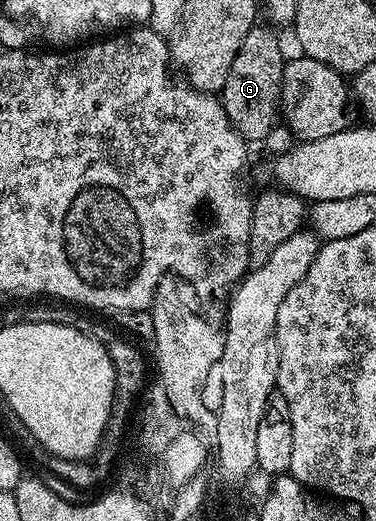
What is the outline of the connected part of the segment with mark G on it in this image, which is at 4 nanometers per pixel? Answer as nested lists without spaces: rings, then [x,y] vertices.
[[[254,26],[250,34],[242,38],[242,46],[238,46],[238,54],[234,54],[234,62],[230,65],[230,74],[226,75],[222,91],[226,118],[248,142],[263,142],[277,123],[280,82],[286,63],[286,55],[280,49],[280,40],[271,32],[273,29],[260,27]]]

